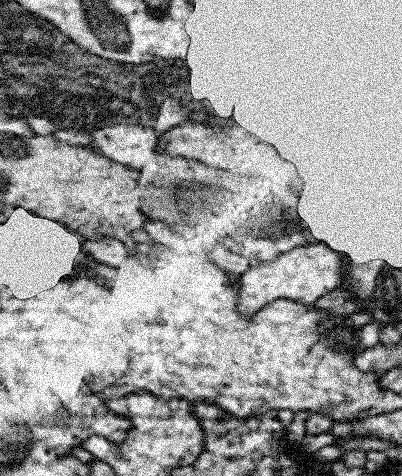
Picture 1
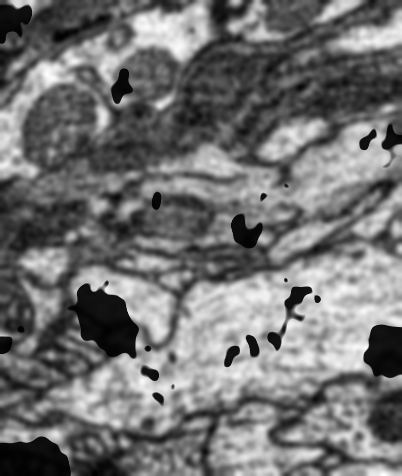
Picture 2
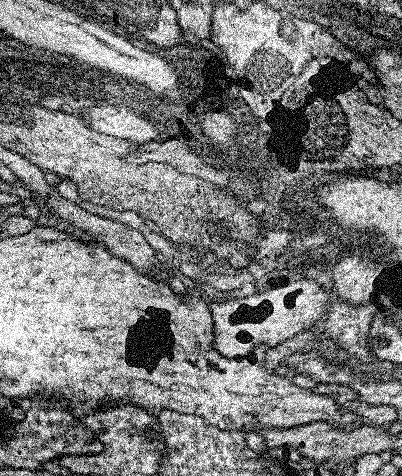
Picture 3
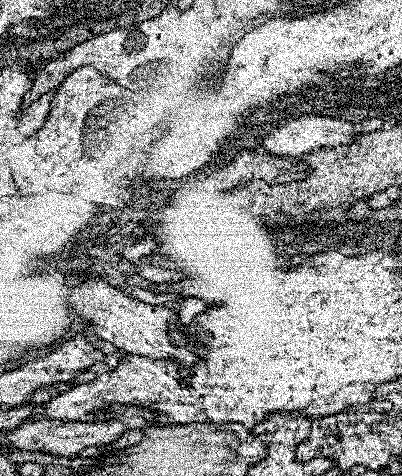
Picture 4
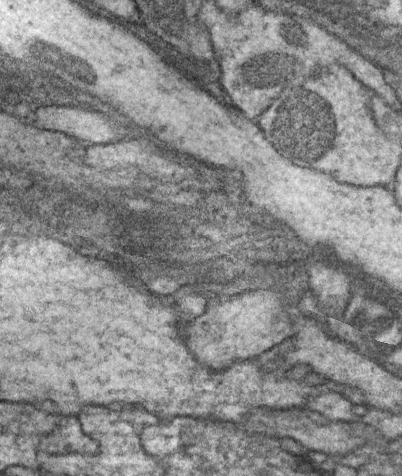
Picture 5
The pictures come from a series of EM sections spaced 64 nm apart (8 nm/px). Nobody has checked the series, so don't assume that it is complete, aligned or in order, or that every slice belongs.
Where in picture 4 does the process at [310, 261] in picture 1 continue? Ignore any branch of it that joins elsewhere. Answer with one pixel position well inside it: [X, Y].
[134, 327]

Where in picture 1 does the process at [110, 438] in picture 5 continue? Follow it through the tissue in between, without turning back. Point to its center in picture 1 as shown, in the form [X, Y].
[164, 435]

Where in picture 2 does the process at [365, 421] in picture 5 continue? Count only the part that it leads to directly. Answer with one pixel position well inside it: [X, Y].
[3, 400]

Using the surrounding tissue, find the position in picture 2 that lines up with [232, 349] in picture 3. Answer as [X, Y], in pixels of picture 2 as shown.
[157, 340]

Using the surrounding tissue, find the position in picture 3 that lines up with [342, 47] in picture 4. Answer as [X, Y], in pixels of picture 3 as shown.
[68, 33]

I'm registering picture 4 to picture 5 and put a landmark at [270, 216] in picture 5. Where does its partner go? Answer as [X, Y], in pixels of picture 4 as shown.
[92, 234]

